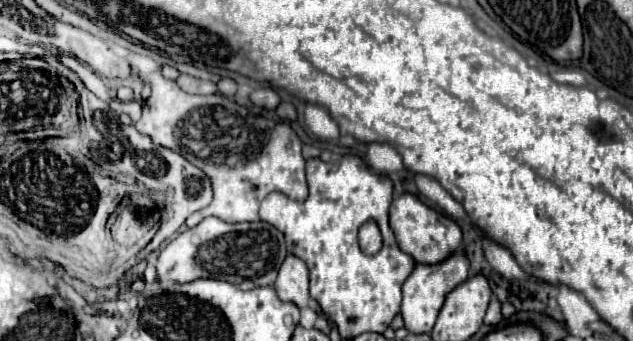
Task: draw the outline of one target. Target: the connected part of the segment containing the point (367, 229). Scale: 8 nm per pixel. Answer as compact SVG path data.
M366 222L360 228L358 240L360 240L360 248L366 254L376 254L382 248L382 236L380 236L380 230L378 230L378 226L374 222Z

